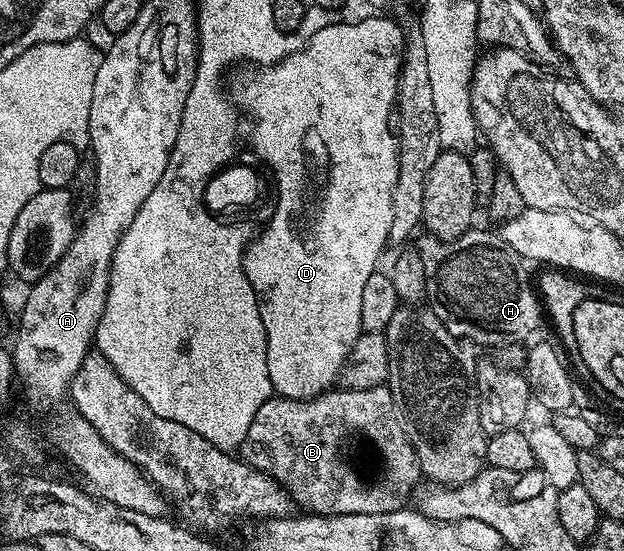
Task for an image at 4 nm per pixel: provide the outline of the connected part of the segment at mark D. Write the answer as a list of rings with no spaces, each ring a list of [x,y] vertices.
[[[369,16],[366,20],[355,21],[354,24],[329,24],[326,28],[319,29],[306,42],[305,48],[298,47],[282,60],[262,67],[257,70],[261,72],[253,72],[241,80],[240,107],[244,111],[246,108],[250,118],[257,123],[257,129],[253,132],[253,152],[263,163],[269,164],[270,170],[277,175],[277,212],[269,219],[268,224],[260,229],[261,233],[258,236],[256,233],[255,238],[250,239],[249,247],[245,250],[245,273],[255,290],[261,321],[265,327],[267,374],[273,383],[274,393],[280,399],[311,400],[322,392],[330,391],[340,377],[347,354],[351,354],[355,342],[361,337],[363,285],[373,272],[378,271],[377,259],[380,258],[381,251],[387,248],[391,234],[391,194],[395,194],[395,182],[399,174],[397,137],[391,127],[391,121],[397,107],[397,87],[401,63],[405,57],[406,35],[406,31],[402,31],[389,16]]]

